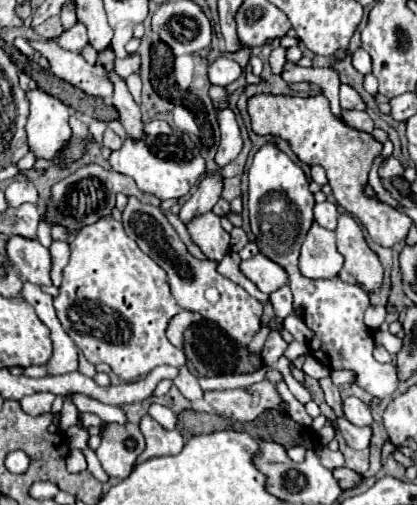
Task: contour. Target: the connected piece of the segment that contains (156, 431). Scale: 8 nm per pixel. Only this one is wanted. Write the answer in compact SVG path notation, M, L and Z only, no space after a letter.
M148 414L140 420L140 430L146 438L146 450L138 456L136 464L142 464L154 456L174 456L184 448L184 436L178 430L162 428Z

